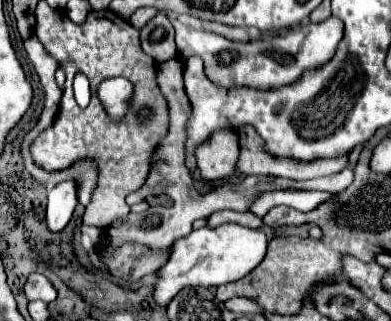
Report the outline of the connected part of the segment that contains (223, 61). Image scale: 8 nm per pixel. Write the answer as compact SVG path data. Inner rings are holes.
M329 17L321 23L303 23L295 29L289 29L287 35L283 37L271 41L261 39L251 43L235 43L221 35L187 27L181 21L173 21L173 27L175 27L175 43L179 55L183 59L195 55L201 57L209 81L227 89L235 85L247 85L257 91L269 91L283 85L291 85L305 71L327 65L333 59L337 45L343 39L343 21L339 21L337 17Z

